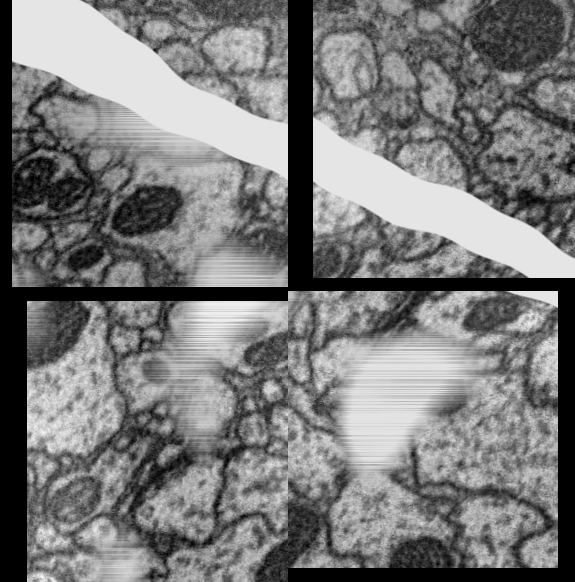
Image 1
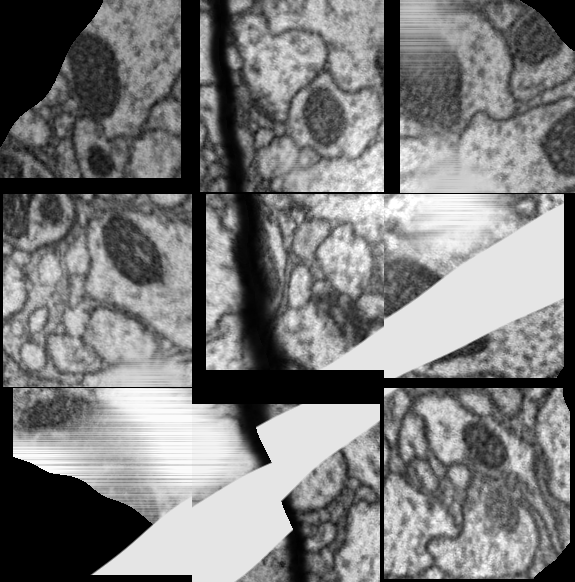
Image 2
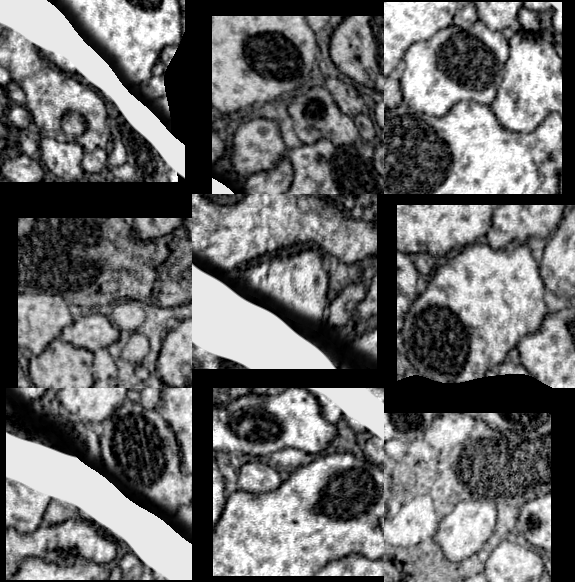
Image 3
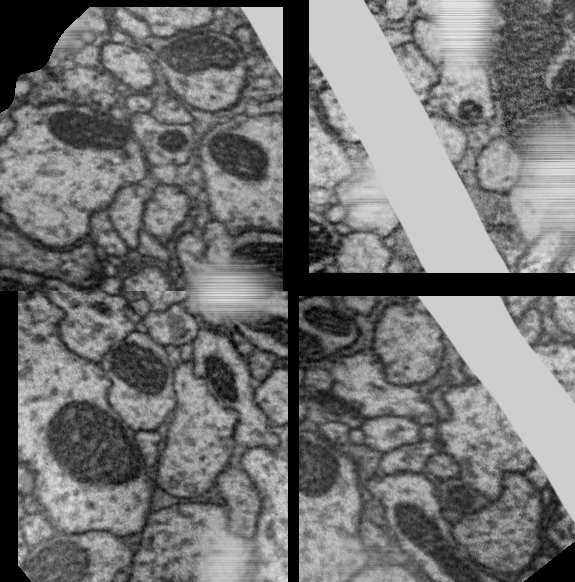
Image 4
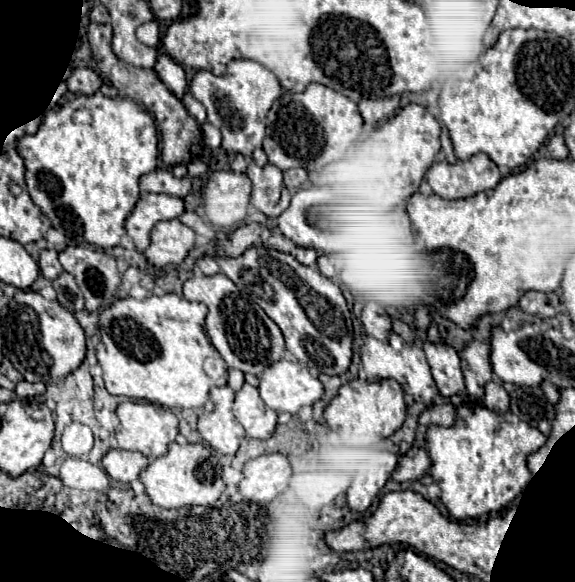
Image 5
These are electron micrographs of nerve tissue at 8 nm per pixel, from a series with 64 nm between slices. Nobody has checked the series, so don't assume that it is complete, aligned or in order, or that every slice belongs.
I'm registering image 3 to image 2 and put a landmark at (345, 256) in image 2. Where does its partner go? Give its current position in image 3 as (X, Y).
(14, 507)

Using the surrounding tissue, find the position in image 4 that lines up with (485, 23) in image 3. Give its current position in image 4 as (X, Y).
(158, 345)

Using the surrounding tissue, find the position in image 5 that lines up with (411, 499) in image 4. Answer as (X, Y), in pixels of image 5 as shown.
(512, 354)

